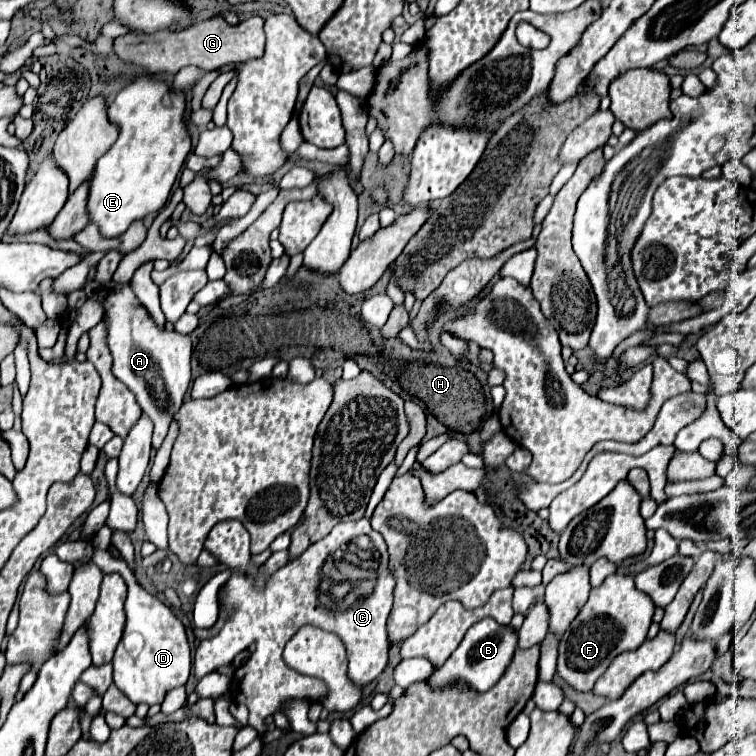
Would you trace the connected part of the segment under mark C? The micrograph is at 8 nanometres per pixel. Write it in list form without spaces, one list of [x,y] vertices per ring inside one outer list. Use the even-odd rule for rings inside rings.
[[[363,517],[359,521],[341,522],[335,526],[335,529],[321,541],[317,541],[313,547],[309,547],[303,555],[299,555],[297,559],[289,561],[285,567],[277,569],[275,573],[271,573],[269,577],[265,577],[265,585],[263,589],[259,589],[255,585],[255,579],[257,579],[257,571],[259,567],[253,567],[251,565],[251,555],[249,555],[249,539],[247,539],[247,529],[239,523],[239,521],[221,521],[217,523],[211,533],[207,535],[205,539],[205,545],[203,549],[207,549],[221,565],[225,565],[225,569],[231,571],[231,577],[227,581],[227,591],[225,591],[225,607],[231,607],[233,609],[233,617],[223,625],[223,629],[215,635],[215,637],[209,637],[209,639],[202,640],[197,647],[197,657],[195,657],[195,677],[201,679],[210,672],[217,670],[222,666],[232,663],[234,657],[237,655],[237,651],[241,649],[249,649],[251,645],[255,645],[255,651],[250,655],[248,660],[242,664],[235,671],[233,675],[233,685],[231,685],[231,697],[237,701],[237,703],[245,703],[247,709],[251,711],[251,719],[249,719],[249,725],[259,733],[263,735],[265,733],[265,717],[267,715],[273,715],[273,713],[279,713],[283,711],[283,707],[287,705],[287,701],[293,701],[293,699],[301,699],[301,701],[307,701],[307,703],[317,703],[317,701],[323,701],[325,695],[328,692],[328,687],[323,681],[315,677],[305,677],[297,671],[293,671],[291,667],[287,667],[283,663],[283,647],[285,643],[297,633],[297,629],[301,625],[315,625],[315,627],[321,627],[325,631],[333,631],[341,637],[341,641],[345,643],[347,647],[347,655],[349,655],[349,679],[359,685],[359,687],[365,687],[369,685],[373,679],[377,679],[383,669],[387,667],[387,661],[389,661],[389,637],[387,637],[387,617],[391,613],[391,607],[393,607],[393,589],[395,589],[395,577],[393,573],[389,571],[389,555],[387,555],[387,545],[383,541],[383,537],[372,531],[370,521]],[[357,535],[373,535],[371,541],[369,537],[357,537],[357,541],[351,541],[353,536]],[[343,545],[343,551],[341,551],[341,559],[343,561],[343,579],[339,577],[339,581],[333,581],[333,583],[339,583],[339,587],[321,587],[321,569],[323,564],[327,561],[329,554],[333,553],[333,549],[339,549]],[[321,589],[327,593],[327,595],[333,595],[333,607],[327,605],[327,595],[321,593]]]

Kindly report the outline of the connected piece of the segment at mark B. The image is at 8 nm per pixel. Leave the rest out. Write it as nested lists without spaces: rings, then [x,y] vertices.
[[[485,617],[467,631],[459,649],[445,661],[445,665],[435,669],[435,673],[429,677],[429,685],[431,689],[439,691],[449,689],[453,685],[465,685],[477,693],[483,693],[501,679],[501,673],[505,673],[507,665],[513,659],[515,647],[517,647],[517,633],[511,627],[497,625],[491,617]]]

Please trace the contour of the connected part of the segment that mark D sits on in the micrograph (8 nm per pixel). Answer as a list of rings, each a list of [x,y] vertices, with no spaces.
[[[95,549],[93,563],[101,565],[101,569],[105,573],[117,571],[119,575],[123,575],[123,579],[125,579],[125,583],[129,587],[129,595],[127,595],[127,601],[125,601],[125,611],[127,611],[125,633],[137,631],[145,639],[145,645],[143,645],[143,649],[141,649],[141,653],[137,657],[133,657],[123,647],[123,643],[119,643],[119,647],[115,651],[115,657],[111,661],[111,665],[113,665],[113,683],[135,705],[139,705],[139,703],[147,703],[147,705],[161,703],[165,699],[165,695],[173,687],[185,685],[187,679],[189,679],[191,647],[189,647],[189,641],[187,641],[187,635],[185,635],[185,627],[171,613],[171,609],[165,603],[161,603],[155,595],[149,595],[143,587],[137,585],[135,575],[131,573],[131,569],[127,567],[127,563],[123,559],[113,559],[105,549]]]

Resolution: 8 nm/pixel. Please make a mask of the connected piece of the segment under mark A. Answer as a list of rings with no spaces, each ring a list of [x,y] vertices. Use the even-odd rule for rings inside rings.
[[[97,267],[89,271],[89,281],[83,291],[89,299],[95,299],[103,307],[103,321],[107,329],[107,347],[113,357],[111,373],[123,381],[129,389],[133,389],[143,413],[155,423],[151,447],[157,451],[163,443],[169,423],[173,421],[173,413],[183,403],[183,395],[191,383],[191,337],[175,331],[159,329],[149,315],[149,311],[139,303],[129,283],[115,283],[113,279],[107,283],[99,283],[95,279]]]

